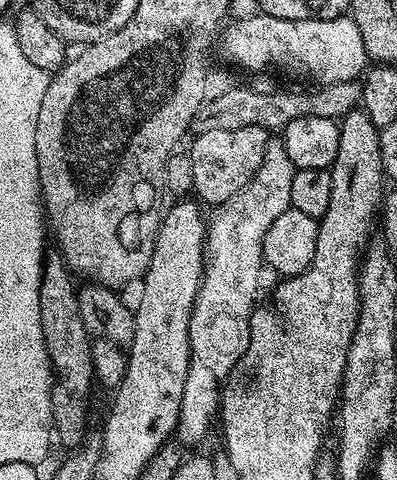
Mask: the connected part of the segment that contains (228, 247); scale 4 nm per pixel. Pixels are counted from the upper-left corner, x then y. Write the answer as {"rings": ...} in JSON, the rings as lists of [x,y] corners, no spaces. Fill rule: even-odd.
{"rings":[[[267,139],[264,150],[264,162],[260,162],[260,170],[252,174],[248,186],[236,190],[232,198],[213,209],[214,217],[209,217],[206,226],[206,249],[202,252],[202,281],[194,299],[194,309],[190,315],[190,365],[188,378],[184,382],[184,398],[180,402],[180,418],[176,429],[176,440],[179,445],[198,444],[206,436],[210,422],[219,415],[222,403],[222,386],[236,362],[240,362],[240,354],[248,346],[250,337],[250,316],[254,313],[258,296],[258,279],[262,276],[264,261],[262,247],[264,234],[268,234],[268,226],[284,210],[291,208],[292,178],[296,169],[288,158],[281,139]]]}

